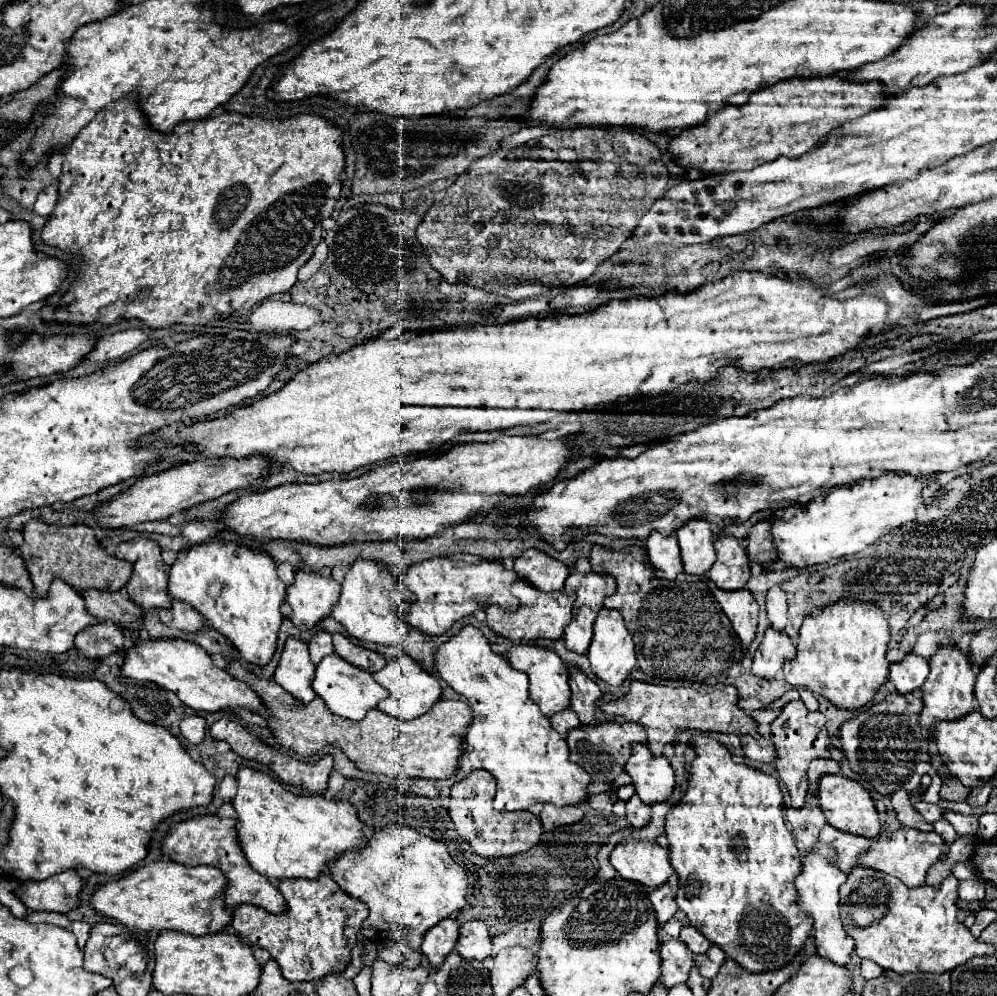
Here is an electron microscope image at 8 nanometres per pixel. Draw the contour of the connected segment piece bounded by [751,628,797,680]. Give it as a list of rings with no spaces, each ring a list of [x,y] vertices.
[[[769,628],[755,654],[751,672],[763,680],[771,680],[777,676],[777,672],[781,670],[785,660],[795,658],[795,652],[797,652],[797,648],[793,646],[789,636]]]

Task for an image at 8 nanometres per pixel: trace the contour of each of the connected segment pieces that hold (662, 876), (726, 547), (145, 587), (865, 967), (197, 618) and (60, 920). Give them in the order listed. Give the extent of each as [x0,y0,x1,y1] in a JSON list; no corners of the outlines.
[[611,846,673,890],[705,536,751,590],[117,540,171,608],[861,960,883,980],[159,600,205,632],[25,912,71,928]]

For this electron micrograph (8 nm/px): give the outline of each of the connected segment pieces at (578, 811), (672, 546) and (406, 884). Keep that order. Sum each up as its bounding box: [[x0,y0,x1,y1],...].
[[539,804,585,832],[647,532,683,580],[329,824,465,948]]

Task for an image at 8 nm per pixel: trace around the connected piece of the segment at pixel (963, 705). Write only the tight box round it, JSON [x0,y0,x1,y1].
[919,646,977,734]

